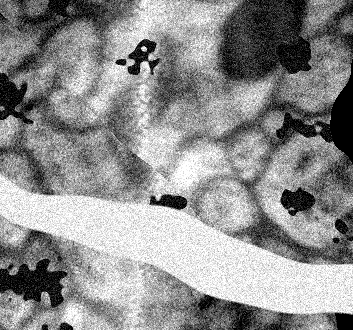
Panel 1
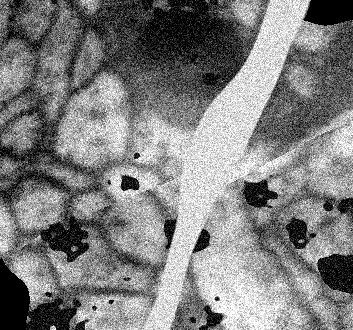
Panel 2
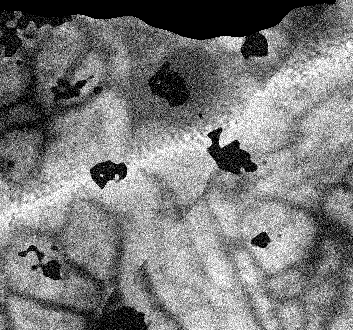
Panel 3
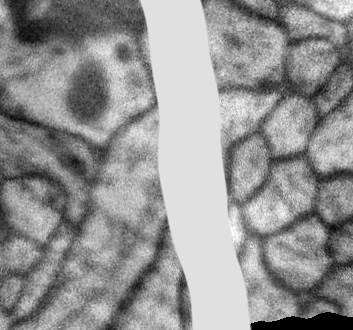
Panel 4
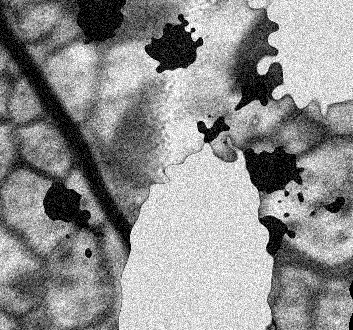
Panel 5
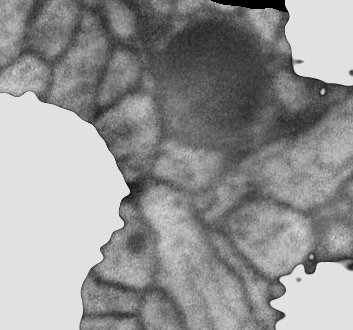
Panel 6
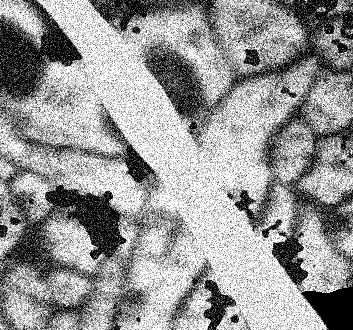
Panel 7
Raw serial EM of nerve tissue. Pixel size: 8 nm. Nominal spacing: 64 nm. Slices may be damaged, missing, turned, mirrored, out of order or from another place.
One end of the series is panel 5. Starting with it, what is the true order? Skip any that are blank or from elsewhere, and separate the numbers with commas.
5, 1, 7, 4, 3, 2, 6

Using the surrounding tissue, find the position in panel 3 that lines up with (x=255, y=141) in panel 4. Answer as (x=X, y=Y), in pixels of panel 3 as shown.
(x=81, y=211)

